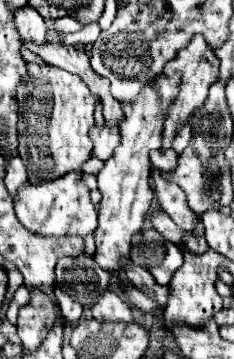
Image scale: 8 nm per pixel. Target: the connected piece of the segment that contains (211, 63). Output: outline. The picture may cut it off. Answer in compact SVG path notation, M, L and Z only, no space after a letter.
M194 36L192 42L186 44L186 48L178 54L174 60L170 60L166 66L164 66L164 72L166 74L172 74L172 72L182 72L182 82L180 82L180 92L178 96L172 100L172 106L168 108L168 114L166 114L166 124L164 124L164 140L162 140L162 148L170 148L172 146L172 140L176 136L176 126L178 124L186 124L188 122L188 116L200 108L208 96L208 88L218 80L218 58L214 54L214 50L210 46L206 46L206 40L204 36Z

